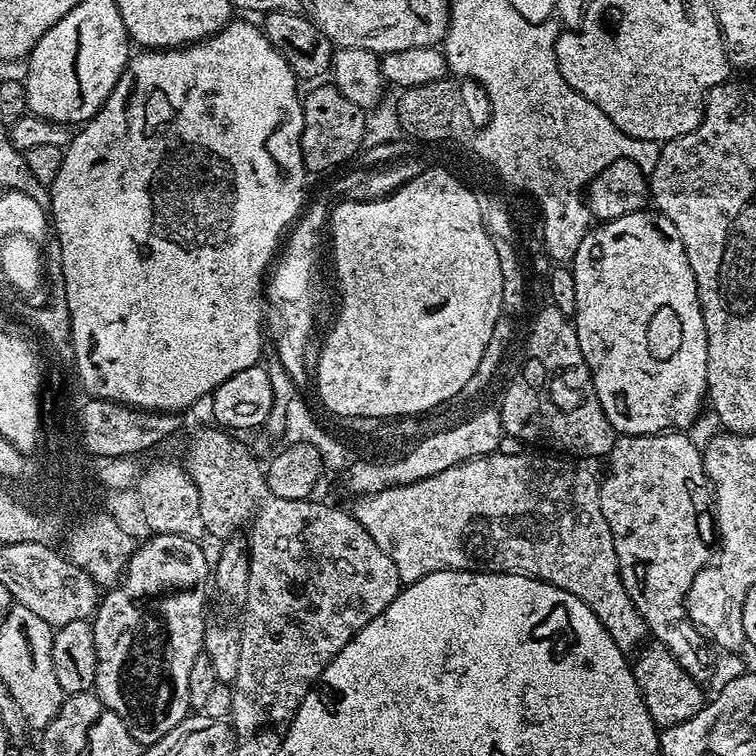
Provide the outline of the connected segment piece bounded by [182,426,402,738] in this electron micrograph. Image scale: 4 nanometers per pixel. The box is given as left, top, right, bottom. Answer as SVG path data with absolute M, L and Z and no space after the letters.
M216 426L211 427L198 431L191 438L186 446L182 464L193 480L199 502L199 514L202 517L205 533L209 537L212 535L218 538L217 540L227 539L238 529L241 529L238 527L248 520L252 520L252 529L247 529L246 532L248 538L248 561L250 562L250 582L248 583L248 594L242 601L244 624L241 623L239 625L238 678L234 685L236 693L232 696L232 716L230 715L230 723L233 729L241 737L245 738L255 735L260 729L271 729L273 726L287 725L298 710L298 706L302 706L302 702L306 698L308 691L312 689L313 684L320 679L322 670L326 670L326 666L339 654L342 646L350 643L353 636L357 636L374 618L378 618L378 614L382 614L382 610L386 610L386 606L390 606L390 602L394 602L394 598L400 593L402 581L398 574L398 566L394 566L394 562L390 562L390 558L386 558L386 553L378 547L378 542L374 542L374 538L370 538L370 534L366 534L366 530L356 521L356 517L351 511L343 512L340 508L331 508L328 504L319 504L316 498L307 500L283 500L278 498L268 489L267 473L263 465L258 464L249 448L238 439L232 437L235 435L228 433L225 429Z

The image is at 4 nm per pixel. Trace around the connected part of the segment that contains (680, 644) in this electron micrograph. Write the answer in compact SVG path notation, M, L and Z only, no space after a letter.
M680 430L655 432L649 436L621 435L611 452L608 453L606 463L608 463L608 477L603 477L600 480L600 505L602 506L602 514L606 514L606 522L610 526L610 534L612 535L614 550L620 567L620 577L626 586L626 594L630 594L638 614L642 614L649 633L654 639L662 642L662 646L666 646L666 650L670 650L670 654L674 654L678 666L682 666L682 670L686 670L686 674L690 674L698 681L703 681L705 679L704 675L708 672L708 664L700 657L700 644L696 641L698 632L697 629L693 628L692 622L688 618L688 591L690 590L690 582L694 582L694 574L698 574L698 570L702 570L708 564L713 563L714 545L718 540L718 529L714 519L714 493L712 485L708 482L708 475L704 472L704 457L701 449L698 444L696 448L695 442L688 437L688 434Z

